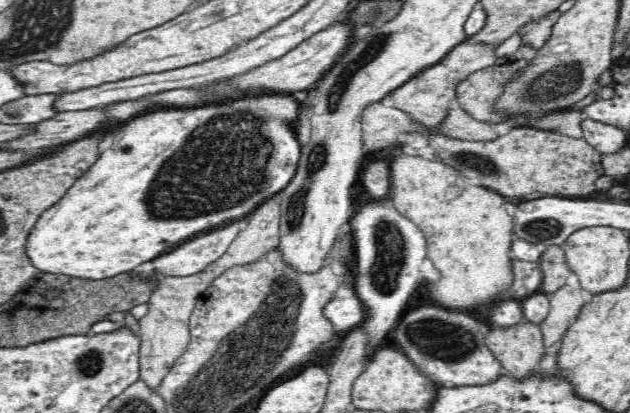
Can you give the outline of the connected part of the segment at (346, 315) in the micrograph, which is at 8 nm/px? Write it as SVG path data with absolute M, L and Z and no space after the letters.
M344 286L333 301L326 305L323 314L331 319L334 329L343 334L364 325L367 318L365 305L357 296L357 291Z

